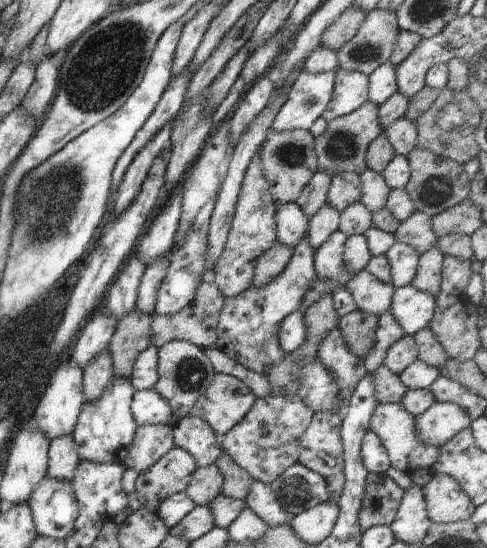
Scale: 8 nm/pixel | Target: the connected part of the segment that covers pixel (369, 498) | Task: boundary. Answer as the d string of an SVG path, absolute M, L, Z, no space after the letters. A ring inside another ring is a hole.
M368 473L362 506L358 512L358 528L366 532L378 525L391 525L404 493L405 490L388 475Z

